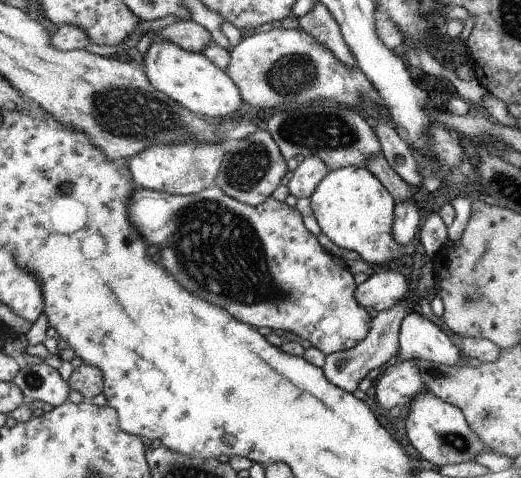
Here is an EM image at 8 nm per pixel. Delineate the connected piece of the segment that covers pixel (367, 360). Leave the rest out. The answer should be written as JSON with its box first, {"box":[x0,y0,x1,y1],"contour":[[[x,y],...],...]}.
{"box":[323,284,414,393],"contour":[[[410,284],[410,295],[406,295],[400,302],[392,305],[392,308],[379,312],[378,315],[371,320],[371,327],[368,336],[359,342],[354,348],[347,351],[332,353],[325,357],[323,370],[324,376],[334,386],[352,393],[358,388],[359,382],[374,368],[385,368],[391,361],[391,358],[399,354],[399,330],[404,317],[412,309],[414,302],[414,284]]]}

